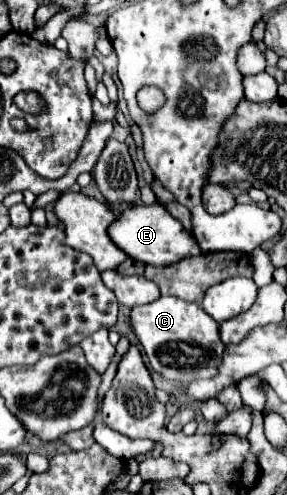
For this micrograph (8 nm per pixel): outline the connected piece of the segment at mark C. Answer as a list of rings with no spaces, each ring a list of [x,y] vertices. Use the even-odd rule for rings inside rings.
[[[159,297],[153,303],[137,305],[131,309],[129,325],[139,339],[139,345],[149,357],[151,367],[165,379],[173,381],[193,381],[193,377],[213,377],[217,373],[217,359],[223,353],[223,343],[217,337],[217,321],[209,317],[201,305],[189,303],[177,297]],[[167,343],[187,343],[187,345],[167,345]]]

